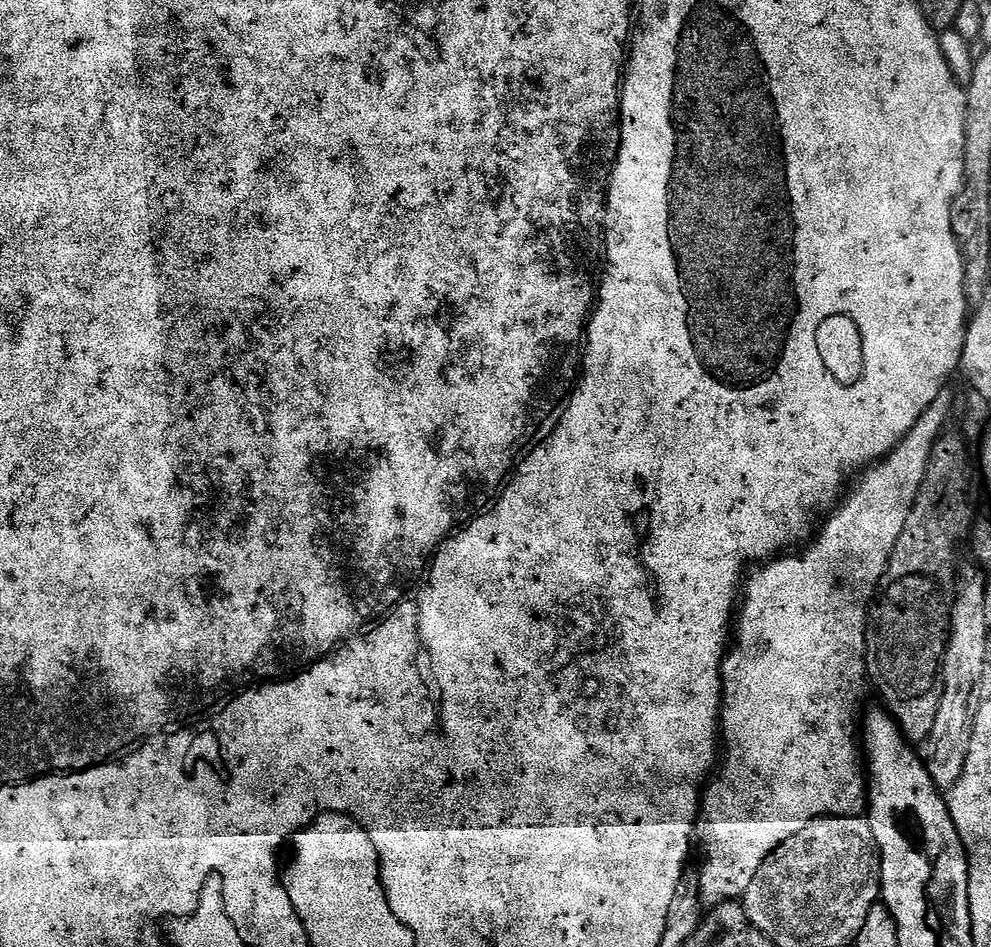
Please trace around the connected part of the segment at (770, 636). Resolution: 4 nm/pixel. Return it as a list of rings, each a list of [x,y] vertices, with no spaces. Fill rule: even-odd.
[[[892,454],[887,458],[863,469],[863,471],[859,473],[859,476],[860,481],[858,481],[852,489],[850,489],[851,487],[847,489],[847,492],[849,491],[848,497],[846,497],[844,501],[841,499],[839,503],[835,505],[837,508],[829,514],[828,521],[826,521],[824,525],[822,525],[823,523],[819,525],[814,539],[807,545],[809,548],[805,550],[804,556],[788,556],[792,554],[777,555],[775,558],[769,559],[767,562],[753,567],[751,571],[747,573],[746,579],[743,581],[742,595],[738,600],[738,611],[734,616],[734,627],[730,632],[730,643],[727,645],[723,661],[720,665],[720,726],[718,729],[718,740],[722,745],[722,759],[719,761],[714,775],[707,781],[706,787],[703,789],[700,798],[700,810],[696,817],[696,830],[694,833],[699,847],[700,844],[702,847],[704,847],[704,865],[701,866],[700,872],[698,871],[698,883],[700,886],[700,902],[705,909],[716,908],[720,904],[725,904],[728,900],[739,901],[741,898],[743,898],[743,896],[746,894],[746,890],[750,890],[750,882],[754,878],[754,874],[758,874],[758,870],[762,866],[762,862],[766,862],[766,858],[769,856],[769,854],[771,854],[771,852],[773,852],[773,850],[775,850],[778,846],[782,846],[782,842],[786,842],[786,838],[794,838],[794,834],[798,834],[798,830],[805,828],[805,826],[808,825],[810,821],[817,820],[819,816],[834,816],[837,818],[843,818],[845,816],[853,815],[853,813],[859,809],[856,807],[858,807],[859,804],[861,807],[862,801],[865,799],[866,776],[862,771],[862,748],[861,745],[860,748],[858,745],[856,745],[856,691],[859,690],[860,683],[865,683],[866,680],[866,653],[864,651],[864,647],[866,646],[866,634],[868,633],[868,610],[870,605],[873,603],[874,597],[880,587],[880,581],[884,578],[884,572],[880,568],[880,563],[888,562],[892,551],[894,551],[896,548],[896,543],[898,542],[898,538],[904,529],[904,523],[908,517],[908,512],[912,508],[912,501],[918,491],[917,485],[914,486],[912,484],[908,484],[908,480],[914,479],[915,476],[917,479],[918,472],[915,472],[915,470],[912,469],[906,461],[899,460],[899,458],[896,457],[896,454]]]

